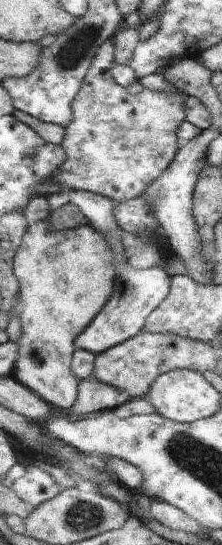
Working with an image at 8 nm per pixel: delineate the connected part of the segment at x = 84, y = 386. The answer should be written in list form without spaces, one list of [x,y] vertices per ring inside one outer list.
[[[95,379],[83,380],[78,383],[75,403],[68,411],[74,414],[113,411],[124,400],[122,392],[113,386],[102,384]]]

